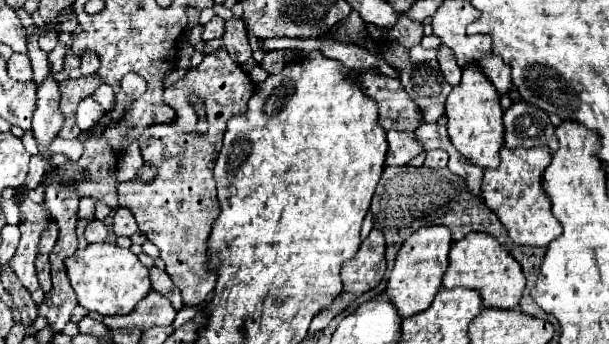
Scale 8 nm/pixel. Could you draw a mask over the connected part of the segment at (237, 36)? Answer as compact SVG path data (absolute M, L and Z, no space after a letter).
M230 18L226 20L226 32L220 40L212 40L206 44L204 54L216 50L218 46L224 46L230 54L230 58L238 64L244 64L252 58L252 48L248 42L248 34L246 34L246 26L242 22L242 18Z

